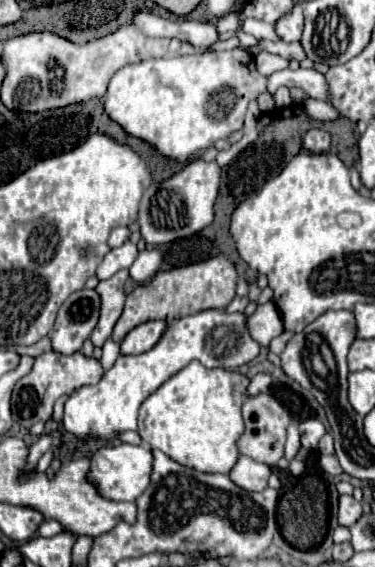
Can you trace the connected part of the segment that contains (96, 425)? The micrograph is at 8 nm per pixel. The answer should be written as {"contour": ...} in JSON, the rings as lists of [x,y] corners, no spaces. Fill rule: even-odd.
{"contour":[[[202,310],[196,314],[188,314],[188,316],[166,322],[166,332],[158,340],[158,344],[150,348],[150,352],[144,352],[138,356],[118,356],[114,366],[102,376],[98,384],[82,386],[68,396],[64,404],[64,418],[62,418],[66,432],[74,436],[82,436],[82,438],[88,434],[96,434],[100,438],[110,440],[120,432],[136,430],[140,404],[158,386],[162,386],[170,376],[180,372],[192,360],[198,360],[206,368],[224,368],[224,370],[238,370],[240,366],[252,362],[260,354],[260,344],[250,338],[246,322],[248,322],[246,314],[228,314],[222,310]],[[216,326],[232,326],[242,338],[240,346],[232,354],[224,356],[222,360],[206,350],[206,336]]]}

